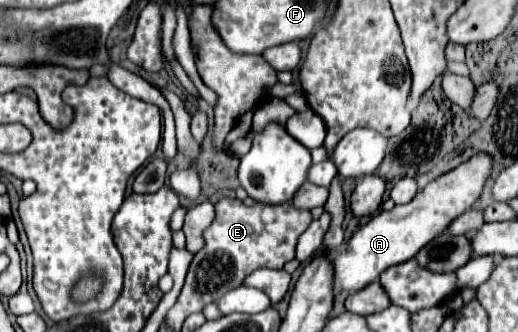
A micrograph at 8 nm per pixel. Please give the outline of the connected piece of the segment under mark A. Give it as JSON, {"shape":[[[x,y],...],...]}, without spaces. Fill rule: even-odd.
{"shape":[[[482,151],[464,161],[460,167],[428,183],[424,189],[418,191],[412,201],[396,205],[392,211],[382,211],[372,217],[364,227],[360,227],[352,235],[352,239],[342,247],[342,253],[336,253],[332,259],[334,277],[340,289],[348,293],[360,291],[368,283],[376,281],[384,269],[412,259],[426,243],[442,235],[456,217],[460,217],[480,199],[484,185],[492,175],[492,163],[492,157]]]}

